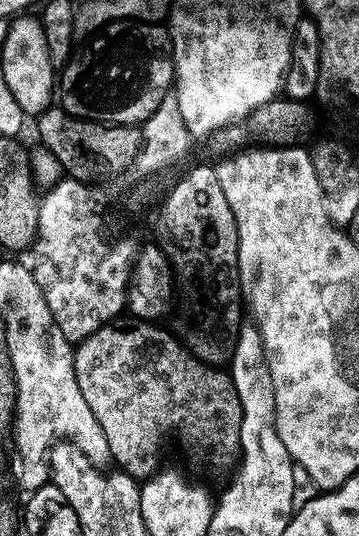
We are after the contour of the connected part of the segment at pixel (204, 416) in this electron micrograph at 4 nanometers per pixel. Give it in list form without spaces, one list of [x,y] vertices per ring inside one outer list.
[[[109,323],[90,334],[88,338],[77,344],[74,349],[72,366],[74,375],[78,379],[78,391],[82,391],[82,399],[94,411],[94,419],[98,419],[98,427],[102,427],[102,435],[106,435],[106,447],[110,447],[110,455],[114,462],[115,468],[121,473],[128,474],[129,477],[137,479],[148,479],[157,472],[156,456],[160,453],[160,444],[163,443],[164,437],[172,433],[172,437],[188,453],[193,453],[196,457],[201,457],[206,464],[212,469],[228,469],[237,464],[240,457],[240,428],[242,427],[242,403],[238,399],[238,391],[232,382],[231,372],[215,365],[207,365],[205,361],[200,360],[195,353],[189,351],[183,344],[179,345],[170,334],[164,329],[158,329],[154,323],[132,323],[127,329],[119,323]]]

